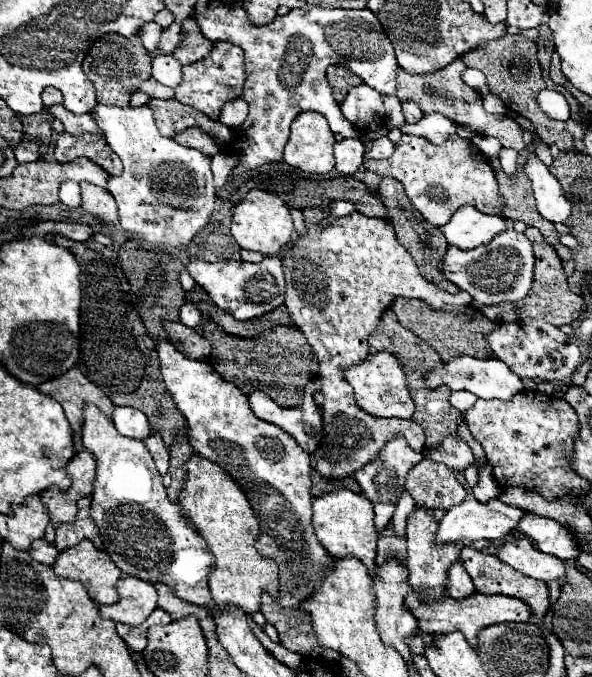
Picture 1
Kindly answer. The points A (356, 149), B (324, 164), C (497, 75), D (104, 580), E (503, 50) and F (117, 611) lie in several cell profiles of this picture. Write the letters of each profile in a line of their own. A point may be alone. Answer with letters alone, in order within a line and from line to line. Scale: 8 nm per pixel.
A
B
C E
D
F

